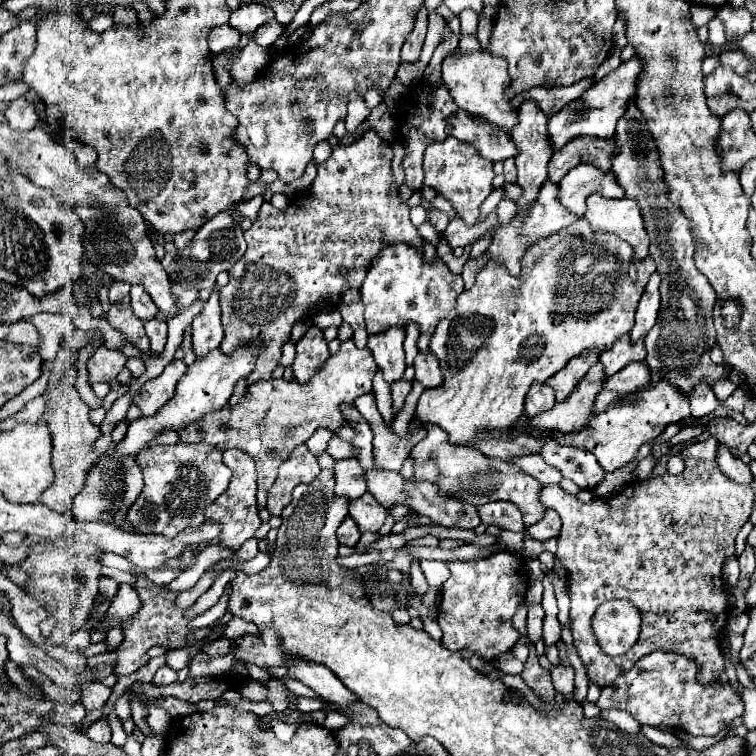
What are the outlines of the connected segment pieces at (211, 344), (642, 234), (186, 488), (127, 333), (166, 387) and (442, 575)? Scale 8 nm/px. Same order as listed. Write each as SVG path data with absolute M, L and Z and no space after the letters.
M218 289L212 291L200 315L192 321L192 351L196 361L200 361L210 349L218 349L222 343L224 331L220 323L220 305L218 305Z
M592 193L588 199L586 199L586 219L590 223L592 229L596 231L608 231L608 233L614 233L616 237L624 239L626 243L632 245L634 249L634 261L632 261L632 267L636 261L642 261L646 255L648 255L648 235L646 235L646 229L644 229L644 221L642 221L642 215L638 211L638 203L634 199L608 199L600 193Z
M150 445L142 451L142 457L136 461L144 473L144 489L138 499L128 509L128 523L134 533L152 535L160 533L166 537L178 535L186 527L196 527L204 517L206 505L224 493L230 483L230 469L222 463L222 451L212 445Z
M110 303L108 307L108 315L106 321L118 329L134 347L138 347L140 351L148 351L150 349L150 339L144 333L144 323L132 313L130 307L122 307L120 303Z
M172 359L164 371L154 377L154 379L148 379L138 395L134 395L132 403L142 411L144 417L148 415L154 415L172 395L174 395L174 389L178 385L178 381L182 379L182 375L186 373L188 365L184 363L184 359Z
M420 561L420 567L426 575L428 585L434 589L440 589L442 583L448 579L448 567L442 561Z

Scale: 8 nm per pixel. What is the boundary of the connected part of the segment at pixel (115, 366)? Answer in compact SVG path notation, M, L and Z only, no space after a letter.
M98 347L92 357L88 359L88 381L110 381L116 379L118 373L126 367L128 357L118 349Z

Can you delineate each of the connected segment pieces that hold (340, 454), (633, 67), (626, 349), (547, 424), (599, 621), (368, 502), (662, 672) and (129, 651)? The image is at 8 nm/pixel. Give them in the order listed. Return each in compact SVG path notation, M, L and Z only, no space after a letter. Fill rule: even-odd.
M336 434L328 441L326 453L330 453L334 459L350 459L350 457L356 459L358 457L358 449L354 449L354 445L342 441Z
M632 57L630 61L622 63L618 69L610 71L602 81L598 81L596 85L586 89L580 99L568 103L562 111L554 113L550 117L550 121L548 121L548 125L546 125L552 149L560 149L568 141L572 141L574 137L584 137L584 135L612 139L614 131L616 131L618 117L624 113L626 103L636 97L636 93L634 93L634 77L638 75L638 69L640 69L638 57Z
M626 335L626 337L620 337L610 349L602 351L600 363L604 365L604 375L610 377L632 361L644 361L644 357L646 357L646 349L642 345L642 339L632 345Z
M594 365L564 401L556 401L552 409L534 415L528 423L528 431L570 433L574 429L582 429L582 425L586 425L586 417L590 417L590 405L594 403L594 397L604 379L606 377L602 377L602 365Z
M610 599L594 613L592 631L606 655L624 655L638 639L640 611L628 599Z
M366 491L362 497L358 497L358 501L350 501L350 517L356 521L356 525L360 527L360 531L378 531L384 525L386 519L386 509L374 499L370 497L370 493Z
M664 651L638 659L628 673L616 677L612 685L602 689L598 707L622 709L628 711L640 725L666 725L690 735L718 735L742 715L742 701L738 701L738 695L730 689L730 685L722 687L718 683L710 689L702 689L702 685L694 681L694 661Z
M134 573L134 589L138 591L142 607L134 617L126 619L122 625L124 641L116 649L116 655L118 655L118 661L114 667L116 675L130 675L136 669L140 669L142 665L146 665L146 651L150 647L154 647L154 645L162 645L166 649L184 647L188 635L194 633L190 629L192 619L186 615L186 609L176 607L176 597L178 597L176 591L166 589L164 585L152 583L144 573Z

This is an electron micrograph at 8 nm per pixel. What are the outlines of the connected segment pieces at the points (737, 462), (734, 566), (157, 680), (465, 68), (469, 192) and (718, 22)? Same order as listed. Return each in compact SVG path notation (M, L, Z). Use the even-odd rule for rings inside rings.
M718 445L718 467L722 469L722 473L724 473L726 477L730 477L730 479L736 481L736 483L748 485L748 483L752 481L752 473L750 473L748 465L746 465L742 459L734 457L734 455L728 451L726 445Z
M734 557L732 561L726 563L724 579L726 579L726 583L728 583L730 587L734 587L734 585L738 583L738 579L740 579L740 569L738 569L738 561L736 561L736 557Z
M164 665L164 667L160 667L160 669L156 671L152 683L154 683L154 685L170 685L170 683L174 683L176 679L178 679L178 671L174 671L174 669L170 669L168 665Z
M460 49L452 51L442 63L442 81L450 89L456 105L466 109L472 115L484 115L490 123L510 129L516 121L516 101L506 101L504 89L508 79L506 61L490 55L488 51L464 53Z
M448 137L440 143L432 143L424 153L424 185L436 189L448 201L456 205L457 215L469 226L475 225L480 219L480 205L492 191L494 163L478 155L472 145L466 145L454 137Z
M714 17L710 21L710 43L714 47L722 47L726 43L726 27L720 17Z

